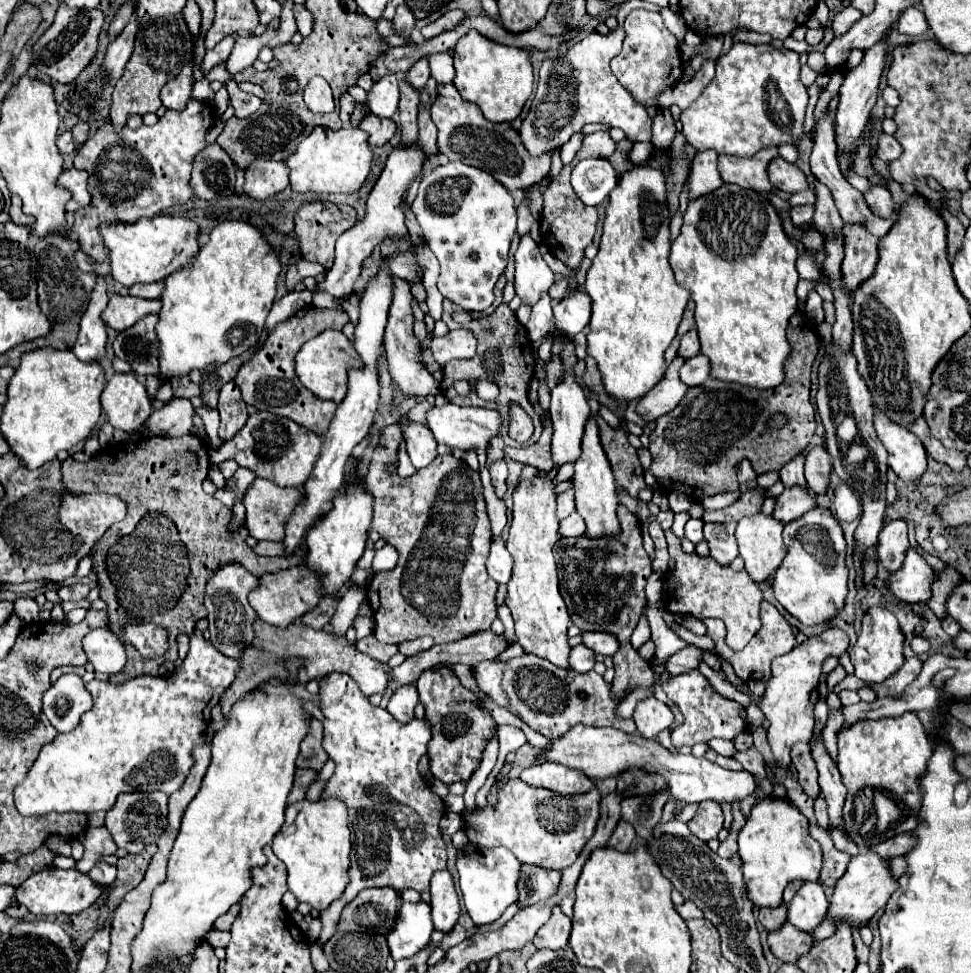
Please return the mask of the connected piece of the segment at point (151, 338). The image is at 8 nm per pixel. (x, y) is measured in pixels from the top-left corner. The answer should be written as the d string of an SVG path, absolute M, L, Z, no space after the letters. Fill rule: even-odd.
M144 315L132 327L120 331L112 343L112 349L118 359L132 365L138 375L156 375L162 381L168 381L160 375L158 369L158 351L160 341L156 339L156 321L158 315Z

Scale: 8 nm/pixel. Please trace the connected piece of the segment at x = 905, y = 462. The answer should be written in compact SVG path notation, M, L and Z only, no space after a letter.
M880 409L874 411L874 429L888 451L890 469L904 481L916 481L926 471L926 451L920 439L906 427L900 427Z

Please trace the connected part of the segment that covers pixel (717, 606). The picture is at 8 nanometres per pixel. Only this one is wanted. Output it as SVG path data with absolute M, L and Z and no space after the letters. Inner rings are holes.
M666 531L668 551L672 559L676 561L676 567L668 579L664 581L662 599L666 603L666 609L672 613L688 613L696 619L704 617L718 617L726 623L726 643L730 649L740 651L748 645L748 641L760 631L760 603L762 603L762 591L756 581L750 579L748 571L744 569L744 561L736 557L734 563L728 567L718 565L712 557L698 557L696 553L686 555L680 549L680 539Z

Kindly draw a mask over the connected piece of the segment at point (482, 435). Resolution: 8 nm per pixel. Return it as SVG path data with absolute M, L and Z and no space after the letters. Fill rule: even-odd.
M444 405L444 407L432 407L428 411L428 423L430 431L434 433L438 443L450 445L452 449L460 451L476 451L480 465L484 467L486 461L486 447L490 439L498 437L498 431L502 427L502 417L494 409L482 409L482 407L458 407L458 405Z

